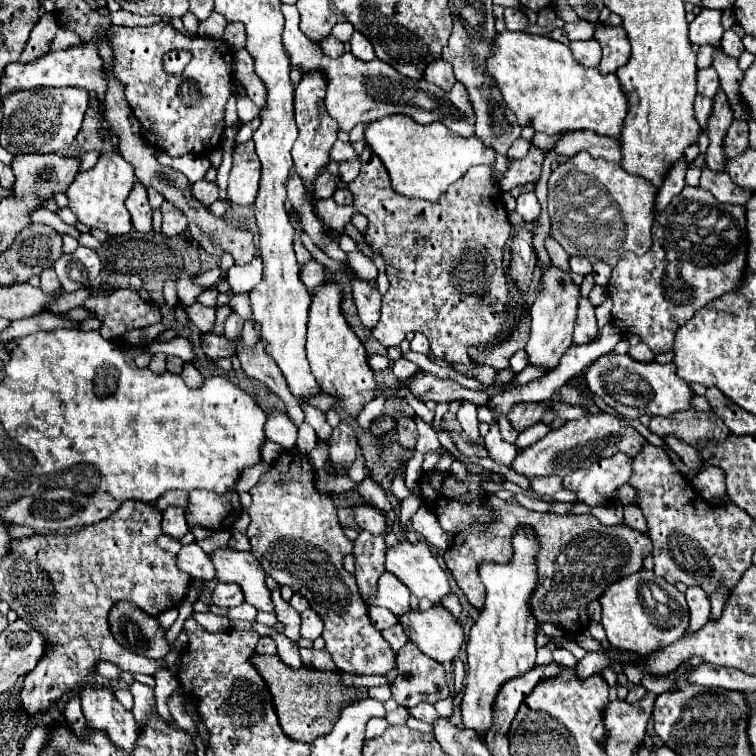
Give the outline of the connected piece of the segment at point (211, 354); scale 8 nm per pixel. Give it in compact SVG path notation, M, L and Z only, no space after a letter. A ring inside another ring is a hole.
M203 333L203 351L209 359L219 359L219 357L231 357L235 355L235 347L231 341L225 337L215 337L213 333Z

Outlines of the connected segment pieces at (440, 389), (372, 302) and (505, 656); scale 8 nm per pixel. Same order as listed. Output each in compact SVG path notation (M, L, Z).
M415 373L409 383L407 389L423 403L427 401L435 401L435 403L451 403L455 399L467 399L471 403L485 405L489 401L489 395L483 391L473 391L473 389L465 389L455 381L447 381L447 379L439 379L431 373Z
M351 277L351 293L357 305L359 319L365 327L375 327L379 321L381 309L381 293L371 281L363 281L361 277Z
M519 527L513 535L513 559L507 565L483 563L479 573L483 585L487 587L487 599L483 613L469 633L467 643L467 679L465 695L461 701L463 727L473 729L481 739L493 721L493 701L503 687L513 677L519 677L535 667L535 631L537 623L531 617L527 605L539 579L535 577L535 553L539 551L539 541L531 529Z

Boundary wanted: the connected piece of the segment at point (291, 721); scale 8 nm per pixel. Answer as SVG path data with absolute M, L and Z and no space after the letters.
M255 655L253 657L255 667L263 675L275 703L275 711L279 717L279 723L289 739L301 741L301 743L313 743L317 737L329 733L333 729L333 723L337 715L333 713L331 701L341 701L341 711L351 705L353 701L359 701L367 695L367 687L353 687L345 685L341 681L339 671L317 671L313 667L303 669L291 669L285 665L279 655Z

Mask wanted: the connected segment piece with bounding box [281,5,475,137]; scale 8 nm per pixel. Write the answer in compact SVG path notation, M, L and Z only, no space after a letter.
M281 5L281 13L285 17L283 47L287 47L291 67L299 67L301 73L309 73L309 71L325 73L327 77L325 109L339 123L341 131L349 133L359 123L371 123L381 117L401 113L413 117L421 125L443 119L443 125L461 137L471 137L475 133L475 113L471 109L467 89L461 83L455 83L455 87L449 93L443 93L443 89L427 81L415 81L403 77L401 73L397 73L397 69L391 69L391 65L379 59L367 63L353 57L353 53L343 53L339 59L331 59L321 51L321 47L315 41L311 43L301 33L299 11L295 5Z

